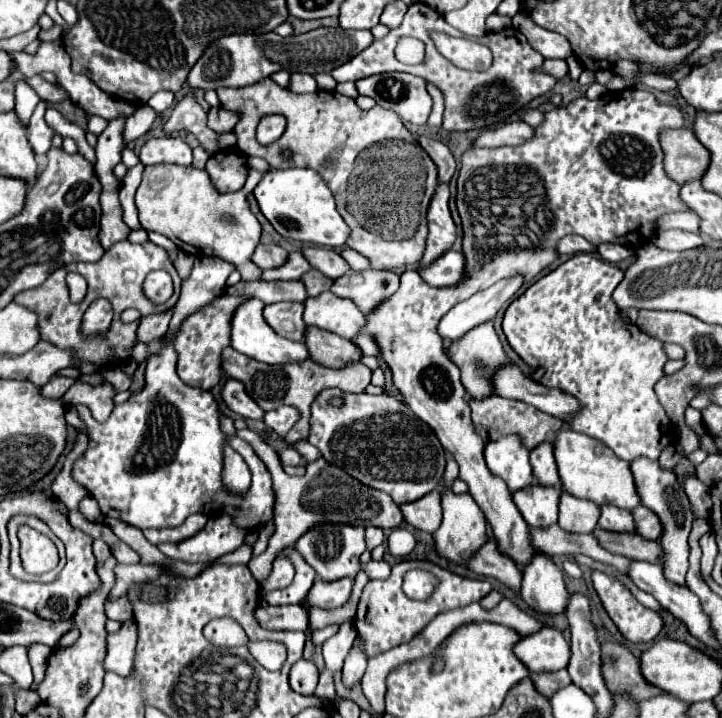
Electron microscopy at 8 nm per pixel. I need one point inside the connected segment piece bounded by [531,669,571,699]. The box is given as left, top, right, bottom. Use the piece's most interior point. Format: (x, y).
(549, 683)

